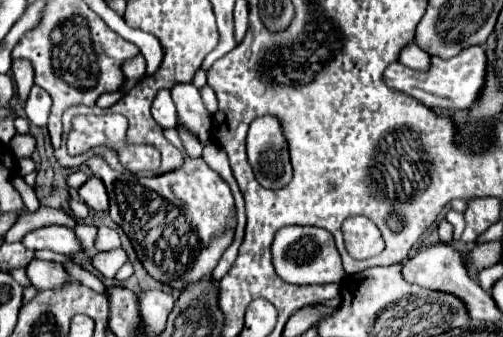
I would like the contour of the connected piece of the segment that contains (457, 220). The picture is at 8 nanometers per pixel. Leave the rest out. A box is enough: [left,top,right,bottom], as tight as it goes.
[445,210,465,240]

